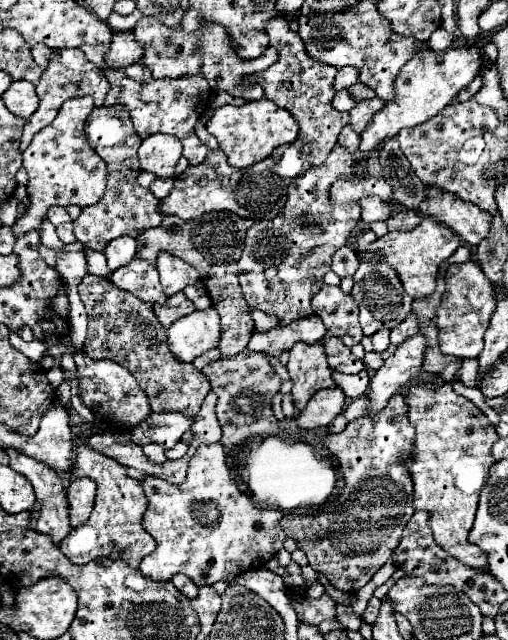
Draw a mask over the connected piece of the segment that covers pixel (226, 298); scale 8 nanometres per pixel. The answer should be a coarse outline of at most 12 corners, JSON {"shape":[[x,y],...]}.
{"shape":[[237,275],[203,279],[221,315],[221,357],[253,333]]}

